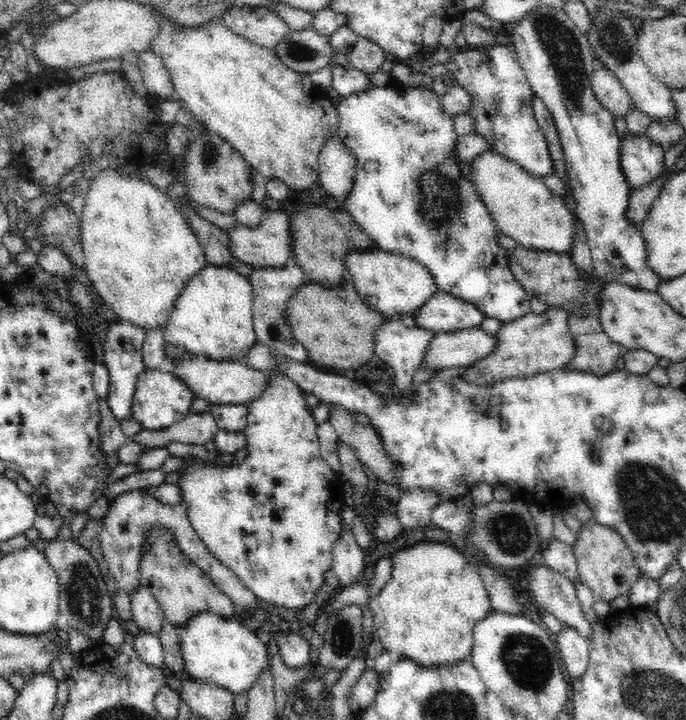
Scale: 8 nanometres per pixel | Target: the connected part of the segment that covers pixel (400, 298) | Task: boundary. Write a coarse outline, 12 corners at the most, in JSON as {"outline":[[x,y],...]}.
{"outline":[[384,250],[351,252],[348,279],[385,317],[436,296],[426,266]]}

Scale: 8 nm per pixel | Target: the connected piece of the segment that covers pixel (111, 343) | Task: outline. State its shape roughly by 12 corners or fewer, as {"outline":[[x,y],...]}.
{"outline":[[118,320],[103,342],[107,405],[132,417],[146,329]]}

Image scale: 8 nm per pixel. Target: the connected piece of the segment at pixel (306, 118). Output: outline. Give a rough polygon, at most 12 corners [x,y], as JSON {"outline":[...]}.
{"outline":[[223,19],[151,51],[206,128],[307,190],[336,98]]}

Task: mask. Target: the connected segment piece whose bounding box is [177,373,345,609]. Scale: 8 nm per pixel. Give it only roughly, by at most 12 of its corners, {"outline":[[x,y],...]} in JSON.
{"outline":[[265,373],[246,456],[177,472],[257,598],[310,604],[343,533],[305,393]]}

